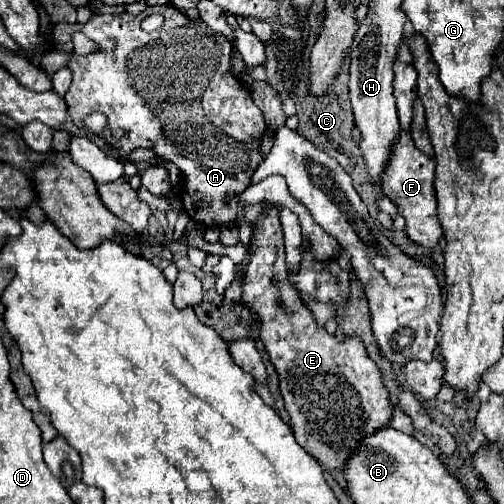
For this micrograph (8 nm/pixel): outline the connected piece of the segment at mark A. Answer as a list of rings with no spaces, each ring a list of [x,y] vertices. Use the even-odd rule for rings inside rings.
[[[171,5],[159,7],[165,23],[157,31],[147,33],[141,29],[141,21],[155,11],[157,9],[147,7],[139,15],[97,13],[91,15],[87,23],[61,21],[53,25],[53,47],[57,51],[69,53],[71,57],[67,67],[73,73],[73,83],[65,95],[65,101],[71,109],[71,119],[77,127],[81,127],[81,115],[89,111],[103,111],[109,119],[109,131],[113,131],[113,139],[105,139],[109,145],[121,149],[121,153],[129,153],[137,147],[149,147],[159,157],[173,161],[183,175],[183,209],[195,223],[211,227],[247,221],[249,225],[253,225],[261,211],[261,205],[239,205],[235,201],[235,195],[249,187],[249,175],[253,175],[253,171],[261,163],[257,141],[265,131],[265,121],[261,109],[255,107],[247,87],[239,79],[229,75],[233,43],[221,33],[195,31],[193,19]],[[73,31],[85,33],[91,41],[97,43],[97,49],[85,57],[77,55],[71,43]]]

